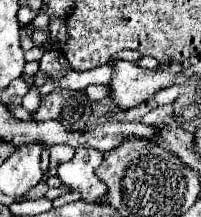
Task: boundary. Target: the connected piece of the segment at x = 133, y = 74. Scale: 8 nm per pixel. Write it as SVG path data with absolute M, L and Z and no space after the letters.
M117 61L113 77L109 81L109 95L119 109L131 109L147 101L155 91L185 81L185 75L177 75L169 69L141 69L137 63Z

